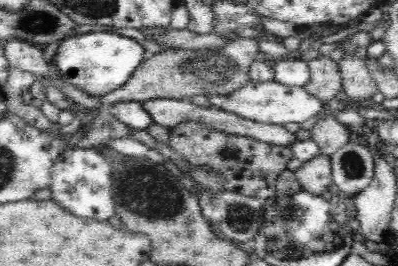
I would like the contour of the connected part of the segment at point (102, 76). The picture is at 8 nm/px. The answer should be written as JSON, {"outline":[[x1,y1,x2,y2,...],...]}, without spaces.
{"outline":[[99,31,76,34,62,40,53,62,61,78,89,95,105,95,127,83,133,72,148,56,133,38,115,32]]}

